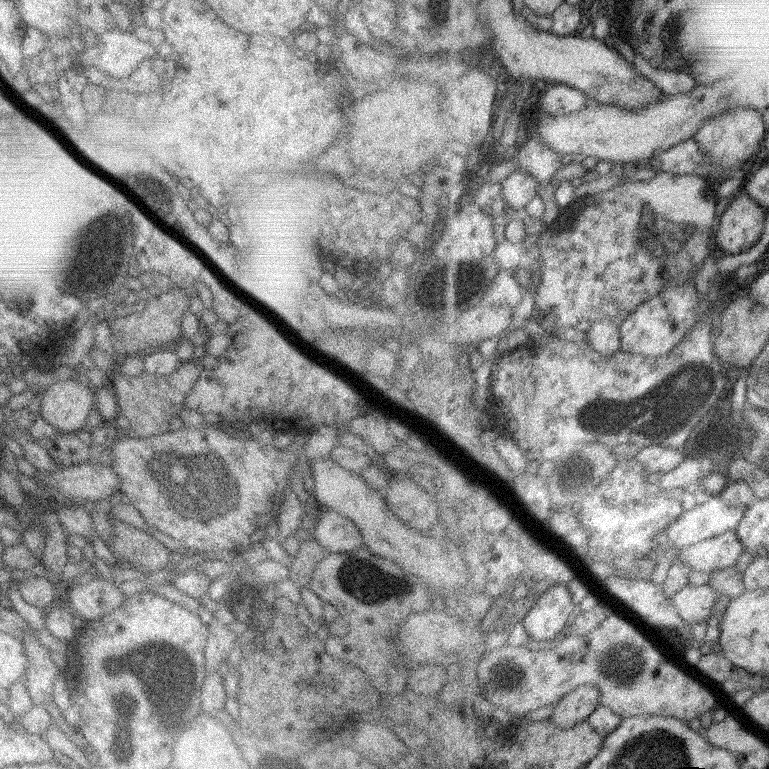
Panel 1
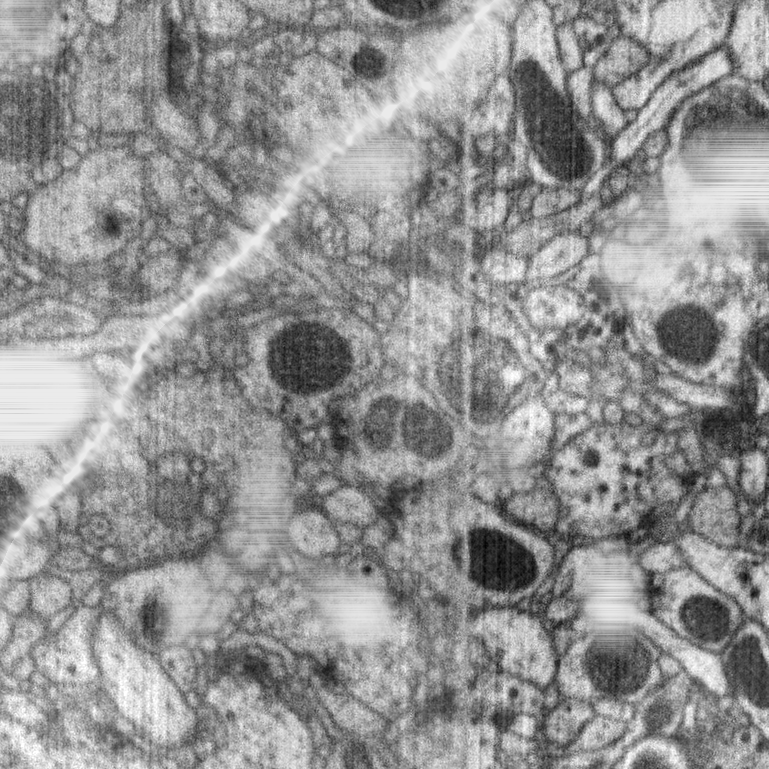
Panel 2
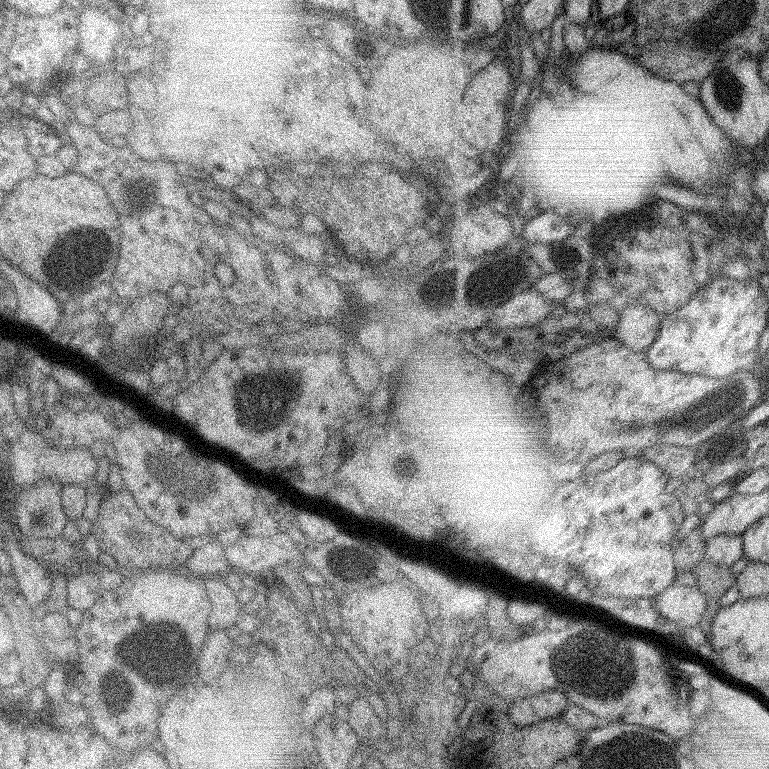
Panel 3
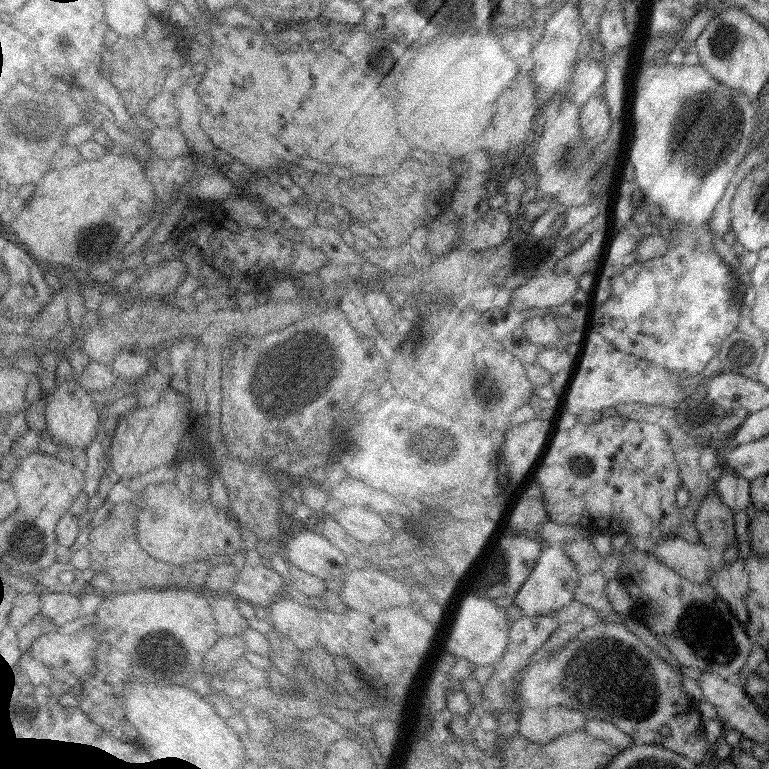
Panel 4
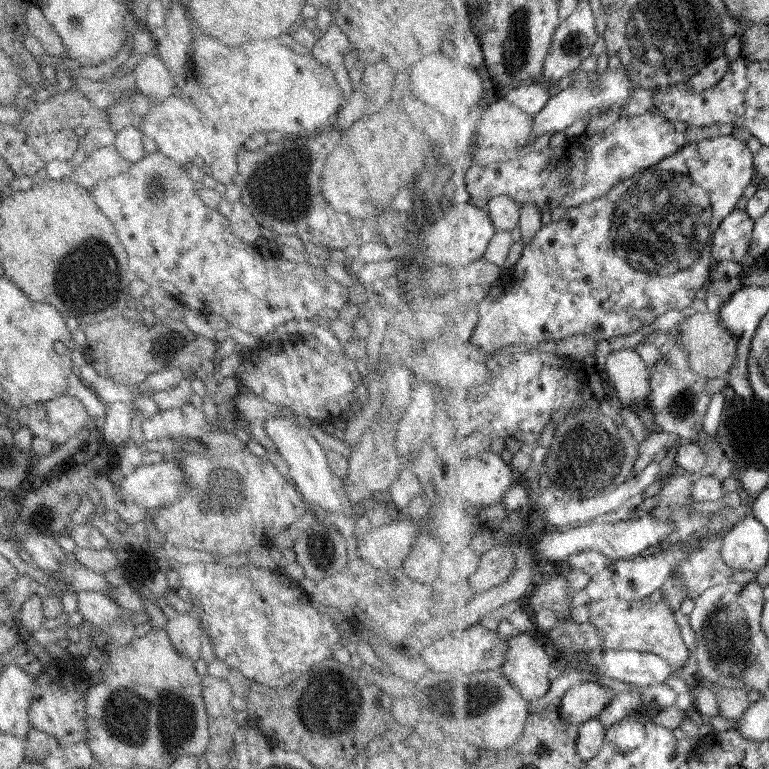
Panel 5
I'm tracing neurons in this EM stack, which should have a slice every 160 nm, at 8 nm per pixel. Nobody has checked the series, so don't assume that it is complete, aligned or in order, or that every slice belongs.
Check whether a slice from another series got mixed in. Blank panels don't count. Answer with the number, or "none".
none

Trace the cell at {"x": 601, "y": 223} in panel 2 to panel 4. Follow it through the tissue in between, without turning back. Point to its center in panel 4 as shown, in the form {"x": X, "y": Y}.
{"x": 576, "y": 264}

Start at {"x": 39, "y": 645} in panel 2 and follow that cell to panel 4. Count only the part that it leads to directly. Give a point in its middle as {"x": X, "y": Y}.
{"x": 71, "y": 651}

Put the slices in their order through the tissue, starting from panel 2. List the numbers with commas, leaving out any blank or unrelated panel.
2, 4, 3, 1, 5

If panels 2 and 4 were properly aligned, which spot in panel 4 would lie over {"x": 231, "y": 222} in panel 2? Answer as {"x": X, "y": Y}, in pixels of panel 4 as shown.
{"x": 251, "y": 206}

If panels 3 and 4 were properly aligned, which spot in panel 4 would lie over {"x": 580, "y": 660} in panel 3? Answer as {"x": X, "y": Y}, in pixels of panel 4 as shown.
{"x": 592, "y": 680}

